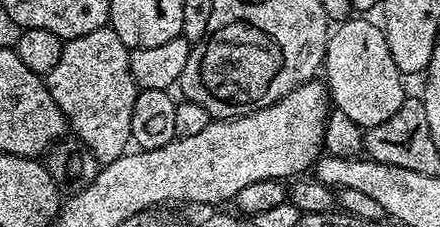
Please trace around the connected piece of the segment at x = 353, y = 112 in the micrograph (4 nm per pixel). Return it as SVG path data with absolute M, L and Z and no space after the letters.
M352 16L330 31L325 59L325 85L334 109L345 112L349 120L364 128L385 124L405 97L405 75L393 64L389 40L378 21L370 22L367 16Z

